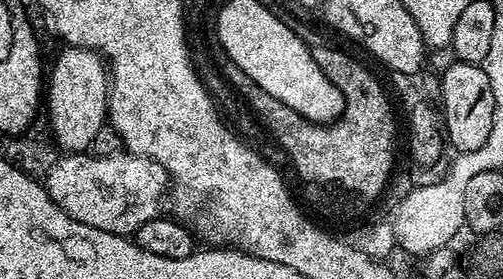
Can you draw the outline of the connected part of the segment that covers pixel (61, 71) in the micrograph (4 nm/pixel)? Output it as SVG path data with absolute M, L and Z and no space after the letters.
M67 46L59 59L49 66L49 77L45 82L45 114L51 124L53 142L63 152L83 152L88 149L108 121L107 95L109 93L109 71L103 57L96 50L80 46Z

